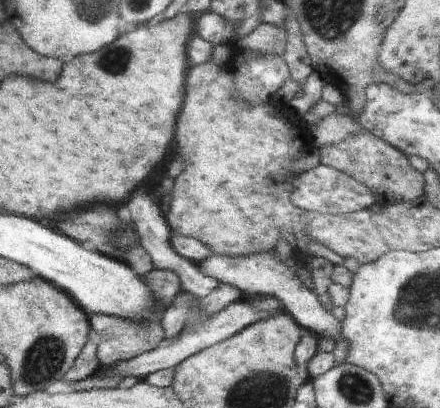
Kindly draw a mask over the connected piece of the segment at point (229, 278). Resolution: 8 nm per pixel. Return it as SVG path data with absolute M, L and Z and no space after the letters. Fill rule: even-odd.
M275 249L266 253L255 253L247 257L230 257L211 253L210 257L193 264L206 277L214 278L218 283L237 287L245 299L262 296L277 297L283 303L283 311L291 315L299 326L319 337L326 336L335 341L335 348L333 348L332 353L337 365L343 363L349 357L347 355L349 355L350 346L342 333L342 329L337 325L338 320L325 309L315 290L309 289L298 279L295 273L296 267L287 266L277 256Z

